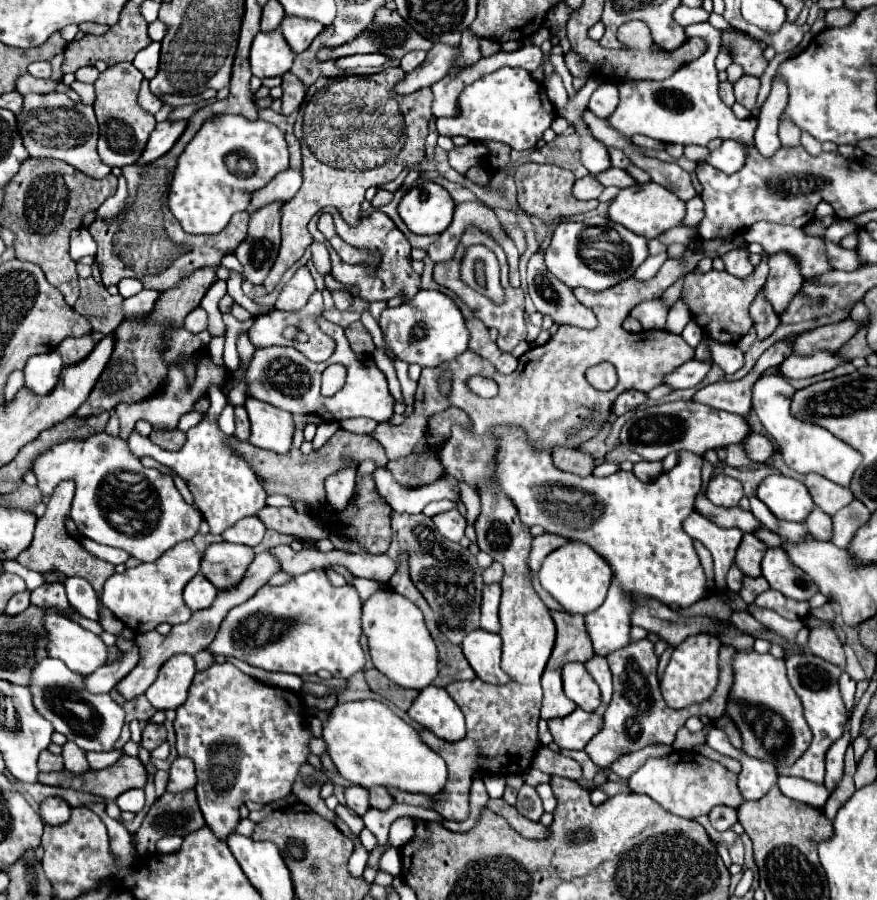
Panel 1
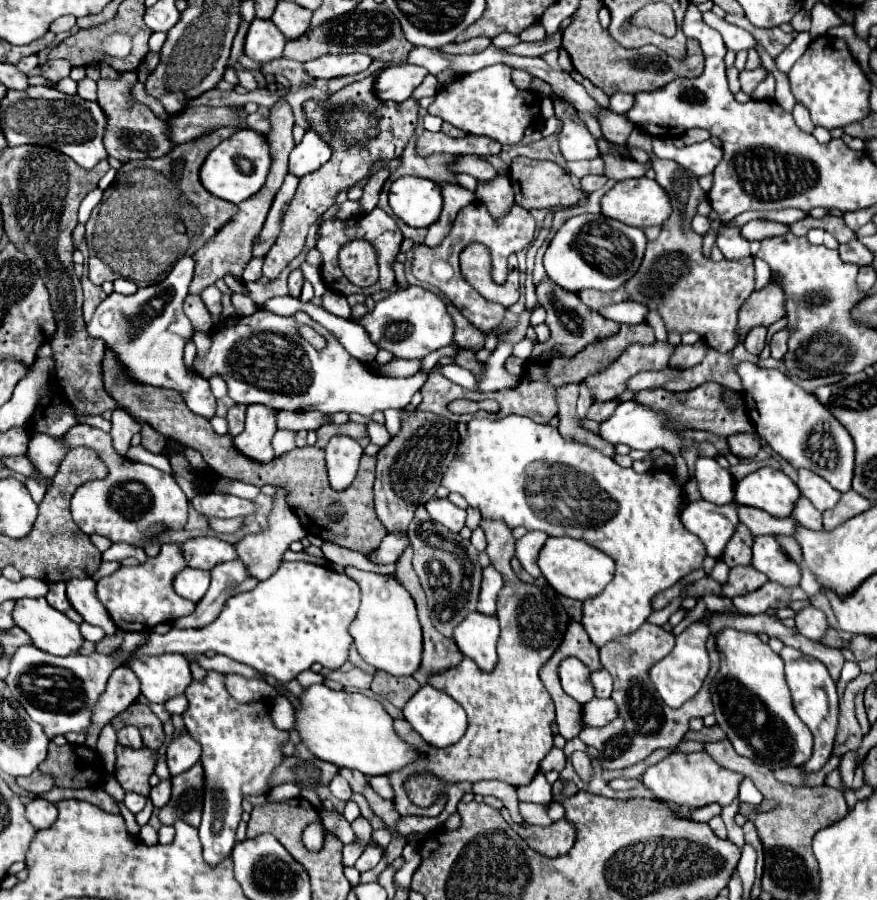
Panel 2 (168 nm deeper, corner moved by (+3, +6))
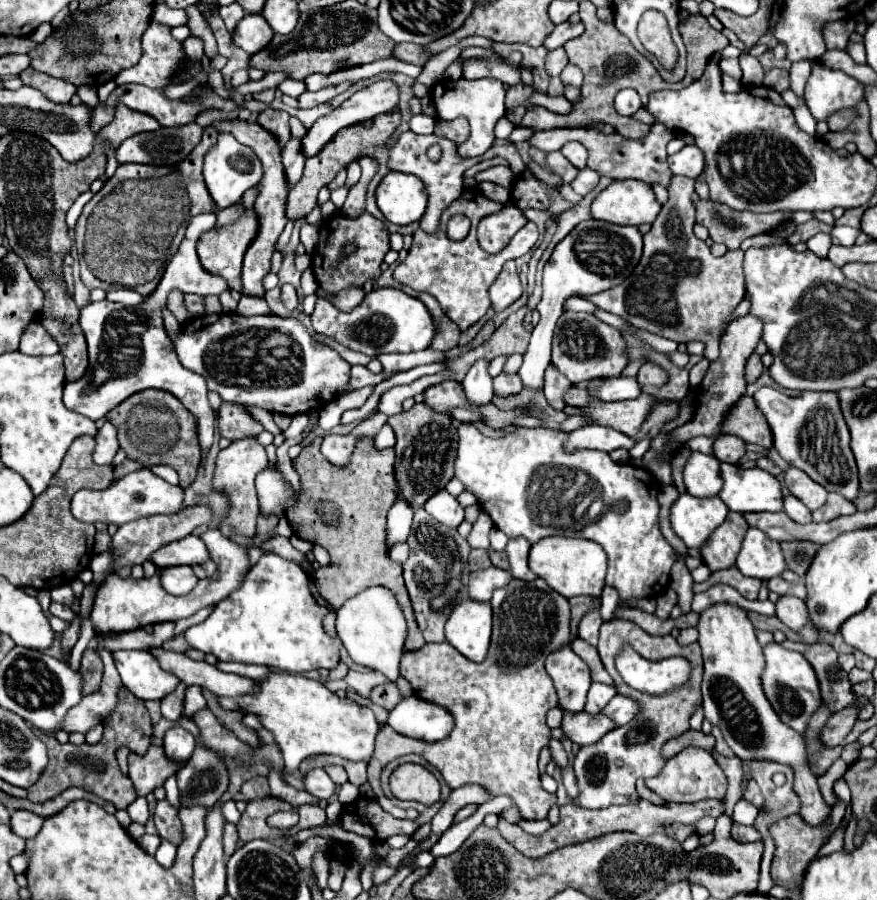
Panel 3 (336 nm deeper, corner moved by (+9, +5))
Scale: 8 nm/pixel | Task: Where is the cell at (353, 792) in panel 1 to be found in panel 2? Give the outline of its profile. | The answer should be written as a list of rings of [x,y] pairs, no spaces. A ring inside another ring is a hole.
[[[336,774],[334,780],[330,782],[330,790],[332,790],[332,794],[334,794],[338,800],[348,802],[348,800],[352,798],[352,788],[348,786],[348,780],[342,778],[340,774]]]

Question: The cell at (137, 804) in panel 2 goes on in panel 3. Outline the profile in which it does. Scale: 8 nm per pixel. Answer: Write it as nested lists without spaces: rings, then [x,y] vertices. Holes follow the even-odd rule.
[[[138,797],[134,803],[130,803],[130,805],[128,805],[128,809],[126,809],[126,811],[130,813],[132,821],[136,821],[136,823],[140,823],[140,825],[146,825],[146,821],[148,821],[148,817],[150,817],[146,797]]]

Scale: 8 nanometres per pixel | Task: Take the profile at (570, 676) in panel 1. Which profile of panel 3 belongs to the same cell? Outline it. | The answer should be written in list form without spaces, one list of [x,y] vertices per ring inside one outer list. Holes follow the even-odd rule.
[[[568,643],[548,655],[546,673],[554,681],[558,693],[558,707],[566,713],[580,713],[584,709],[586,693],[592,683],[590,669],[570,649]]]

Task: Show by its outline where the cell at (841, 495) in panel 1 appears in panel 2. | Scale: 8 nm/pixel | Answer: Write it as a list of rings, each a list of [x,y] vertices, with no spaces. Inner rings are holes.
[[[798,470],[800,480],[798,480],[798,488],[802,492],[802,496],[806,496],[818,510],[828,510],[832,506],[836,506],[836,502],[840,500],[840,492],[836,488],[832,488],[822,476],[810,472],[810,470]]]

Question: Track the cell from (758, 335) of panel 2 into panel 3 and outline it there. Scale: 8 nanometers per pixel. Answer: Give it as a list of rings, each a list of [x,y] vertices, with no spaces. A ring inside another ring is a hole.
[[[752,353],[752,357],[748,359],[748,365],[746,365],[746,381],[754,383],[762,375],[762,369],[764,369],[764,365],[760,361],[760,355]]]

